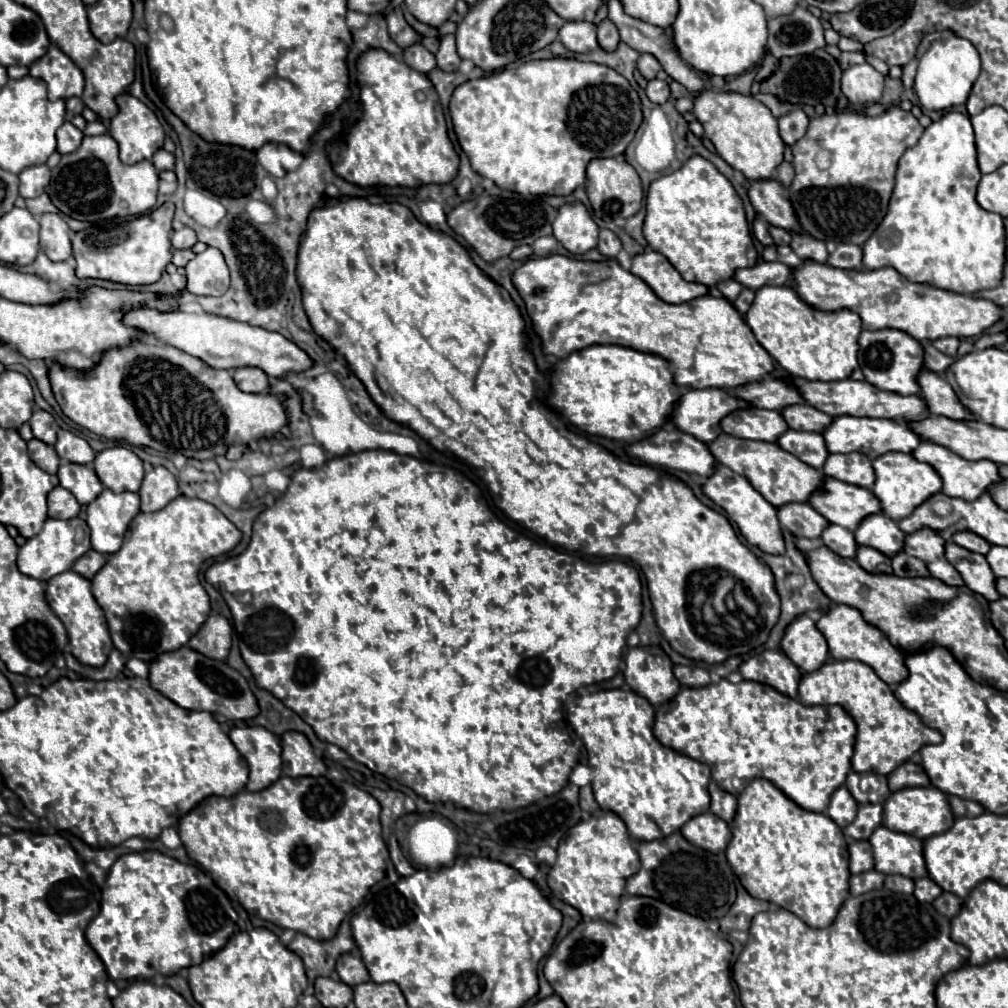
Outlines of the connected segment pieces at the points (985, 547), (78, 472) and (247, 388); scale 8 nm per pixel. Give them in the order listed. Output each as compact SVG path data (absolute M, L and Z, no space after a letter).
M956 532L952 536L952 542L970 552L978 552L978 554L988 554L988 550L990 550L990 544L986 540L982 540L980 536L974 536L974 532Z
M72 462L60 464L58 478L60 486L70 490L80 504L90 504L90 500L94 500L94 496L98 496L98 492L102 492L104 488L96 472L84 464L72 464Z
M236 368L234 370L234 382L242 392L268 392L268 376L260 368Z

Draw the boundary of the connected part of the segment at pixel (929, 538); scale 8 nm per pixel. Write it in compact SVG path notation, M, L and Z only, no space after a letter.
M918 530L914 534L906 536L906 554L916 556L924 562L932 562L938 558L944 558L946 552L946 540L938 534L938 532L930 532L926 530Z

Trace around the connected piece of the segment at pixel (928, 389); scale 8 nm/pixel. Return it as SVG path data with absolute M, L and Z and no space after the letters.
M924 370L918 376L918 384L920 384L920 396L926 400L930 414L946 416L946 418L958 420L958 422L978 420L972 412L968 412L962 406L958 396L954 396L954 390L950 388L950 384L946 384L944 376Z

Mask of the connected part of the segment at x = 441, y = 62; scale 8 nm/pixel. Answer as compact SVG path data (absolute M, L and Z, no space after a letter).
M448 34L442 38L440 50L436 52L436 60L438 60L438 68L444 72L456 72L460 66L460 56L456 52L456 38L454 34Z

